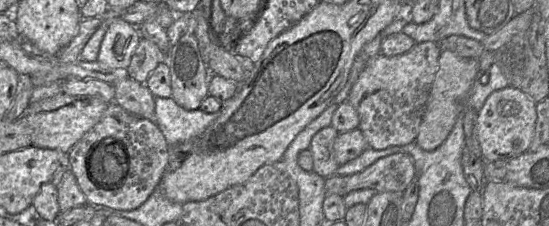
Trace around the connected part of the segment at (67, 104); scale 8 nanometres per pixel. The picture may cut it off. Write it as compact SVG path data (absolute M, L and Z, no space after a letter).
M63 92L53 97L30 103L24 116L32 130L31 146L54 149L68 154L83 135L100 121L108 105L109 102L100 98L71 96Z

